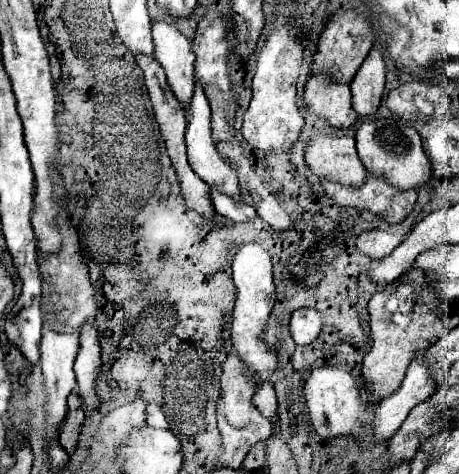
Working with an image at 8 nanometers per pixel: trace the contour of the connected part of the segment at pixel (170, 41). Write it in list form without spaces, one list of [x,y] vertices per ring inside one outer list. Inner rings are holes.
[[[170,16],[152,20],[154,58],[160,62],[168,76],[174,96],[188,106],[194,90],[194,52],[190,40],[176,28]]]

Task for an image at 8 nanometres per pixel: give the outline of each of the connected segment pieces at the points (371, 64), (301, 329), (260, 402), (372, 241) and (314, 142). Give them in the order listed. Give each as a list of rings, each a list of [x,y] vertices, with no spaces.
[[[374,46],[350,82],[352,108],[358,116],[370,116],[378,110],[384,94],[384,78],[386,66],[382,60],[382,48]]]
[[[300,308],[292,314],[290,322],[290,334],[298,346],[308,346],[312,344],[322,330],[322,318],[316,310],[312,308]]]
[[[264,380],[264,382],[260,384],[260,388],[256,390],[252,402],[254,402],[254,404],[258,406],[258,410],[260,410],[262,414],[266,414],[272,422],[276,420],[276,394],[274,394],[274,388],[272,388],[270,382]]]
[[[372,230],[364,232],[356,238],[356,246],[370,258],[386,258],[392,250],[402,242],[402,234],[386,232],[386,230]]]
[[[316,132],[306,144],[304,160],[316,176],[326,176],[348,186],[360,186],[366,168],[360,162],[350,132]]]

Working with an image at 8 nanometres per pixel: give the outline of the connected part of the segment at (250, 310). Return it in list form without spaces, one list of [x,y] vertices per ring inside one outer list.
[[[258,242],[240,244],[236,248],[234,260],[232,260],[232,278],[234,278],[234,286],[236,286],[236,304],[234,304],[234,314],[232,314],[232,346],[234,346],[236,354],[252,370],[262,372],[262,376],[266,376],[276,368],[274,352],[266,344],[260,342],[260,334],[264,332],[268,314],[276,300],[270,252],[264,250]]]

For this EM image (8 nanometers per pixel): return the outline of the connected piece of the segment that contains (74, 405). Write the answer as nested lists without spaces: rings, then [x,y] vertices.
[[[72,392],[68,396],[68,414],[66,414],[66,418],[58,430],[58,442],[60,442],[60,446],[64,446],[66,452],[72,452],[72,448],[76,446],[82,422],[84,422],[82,398],[76,392]]]

